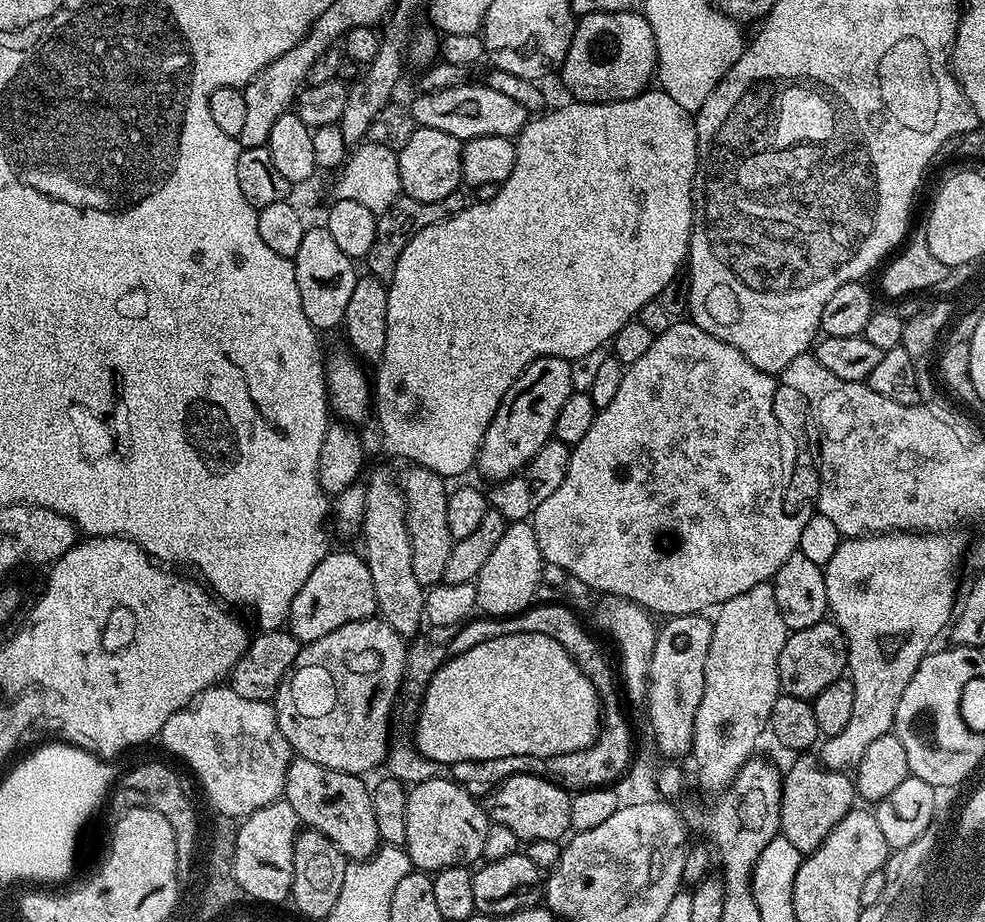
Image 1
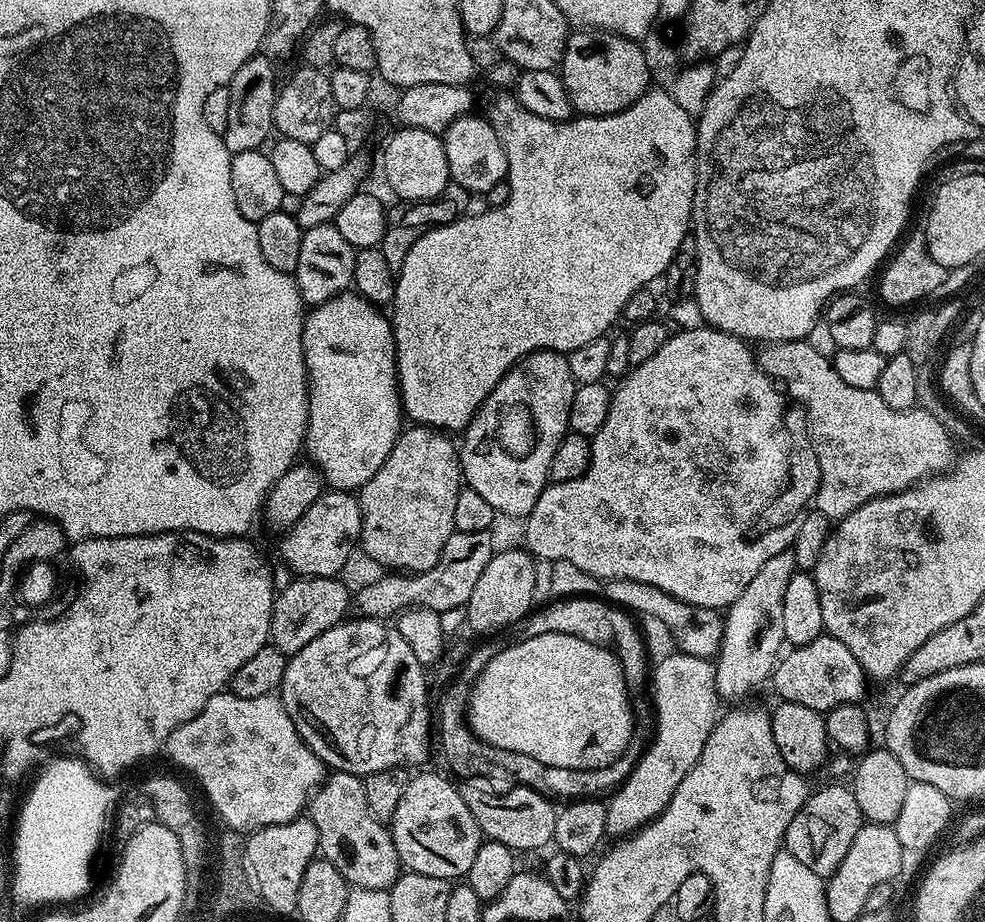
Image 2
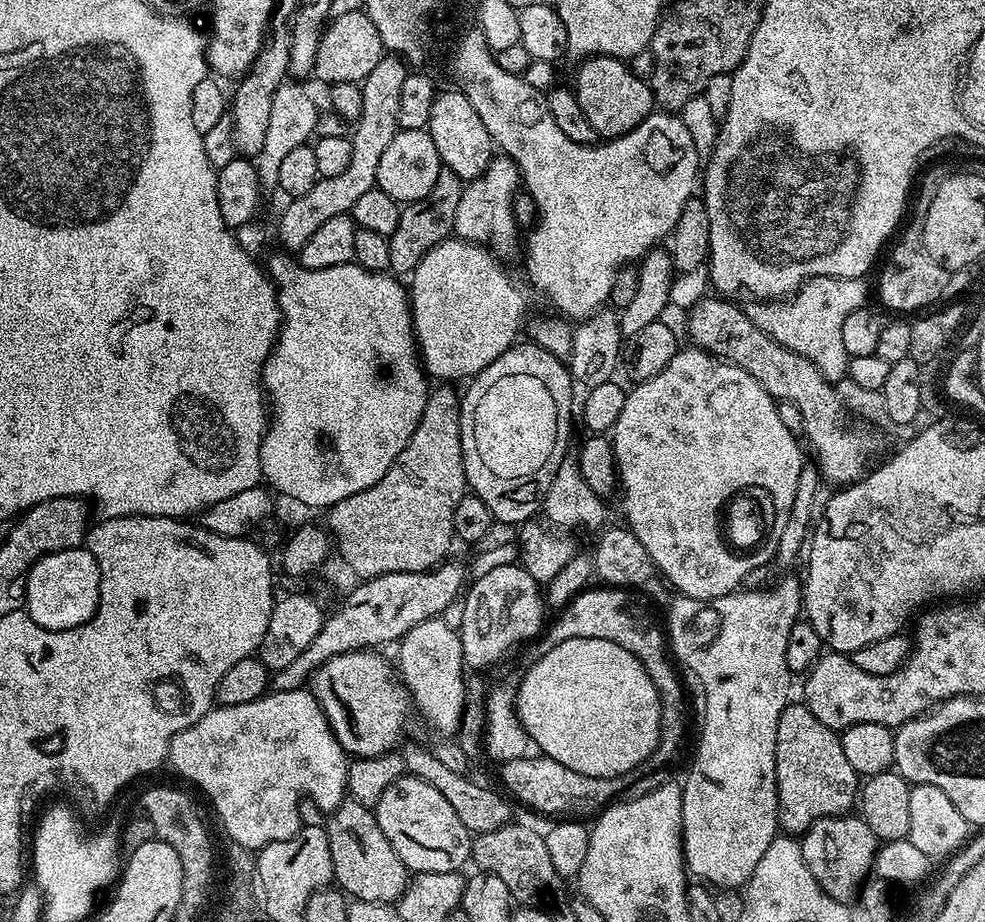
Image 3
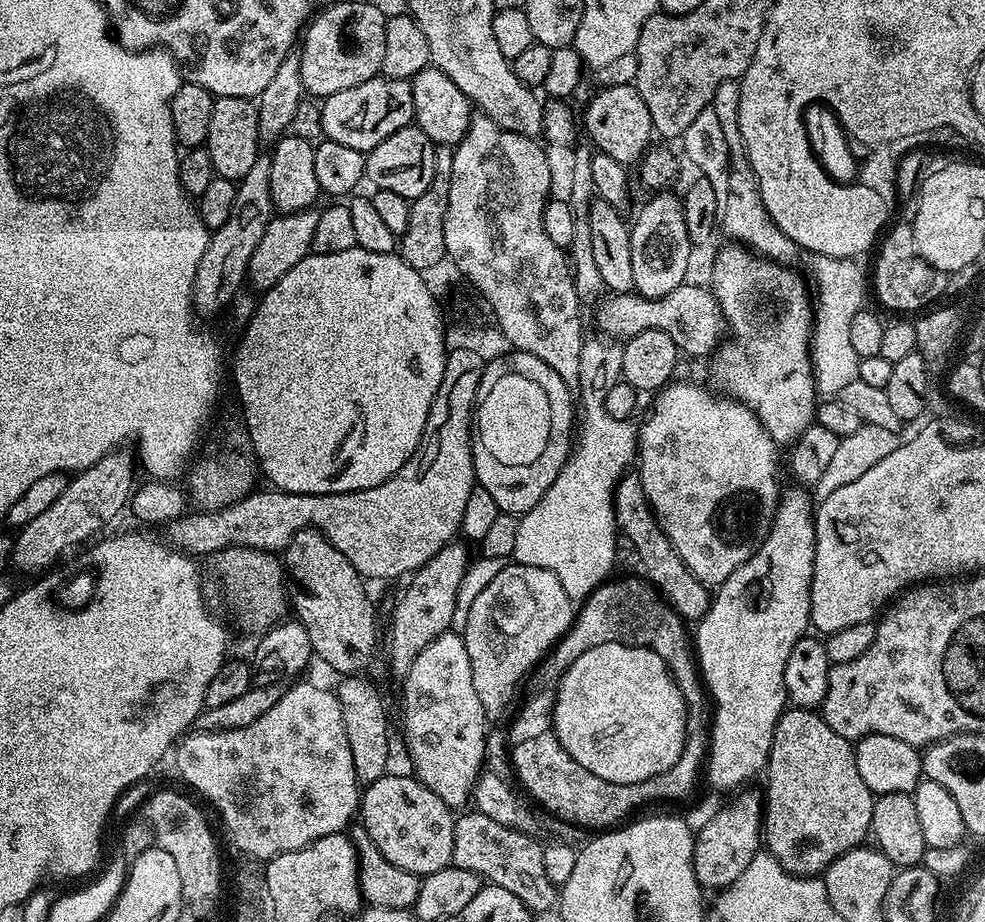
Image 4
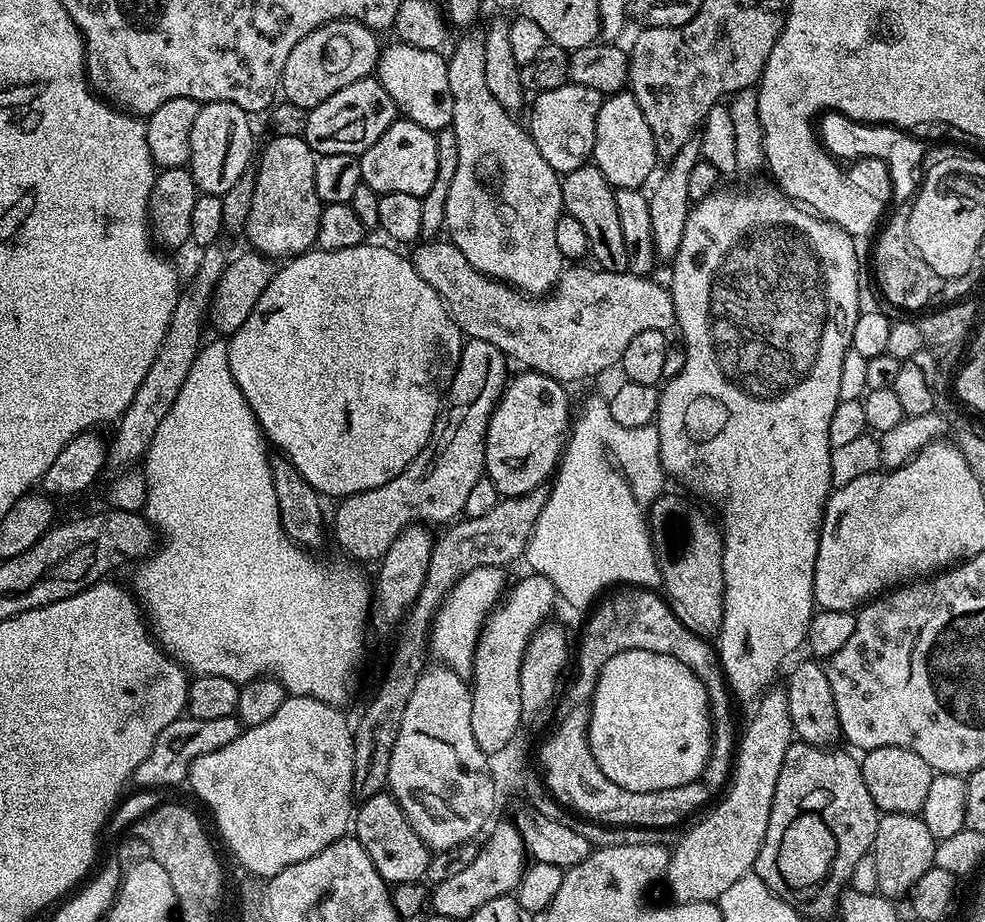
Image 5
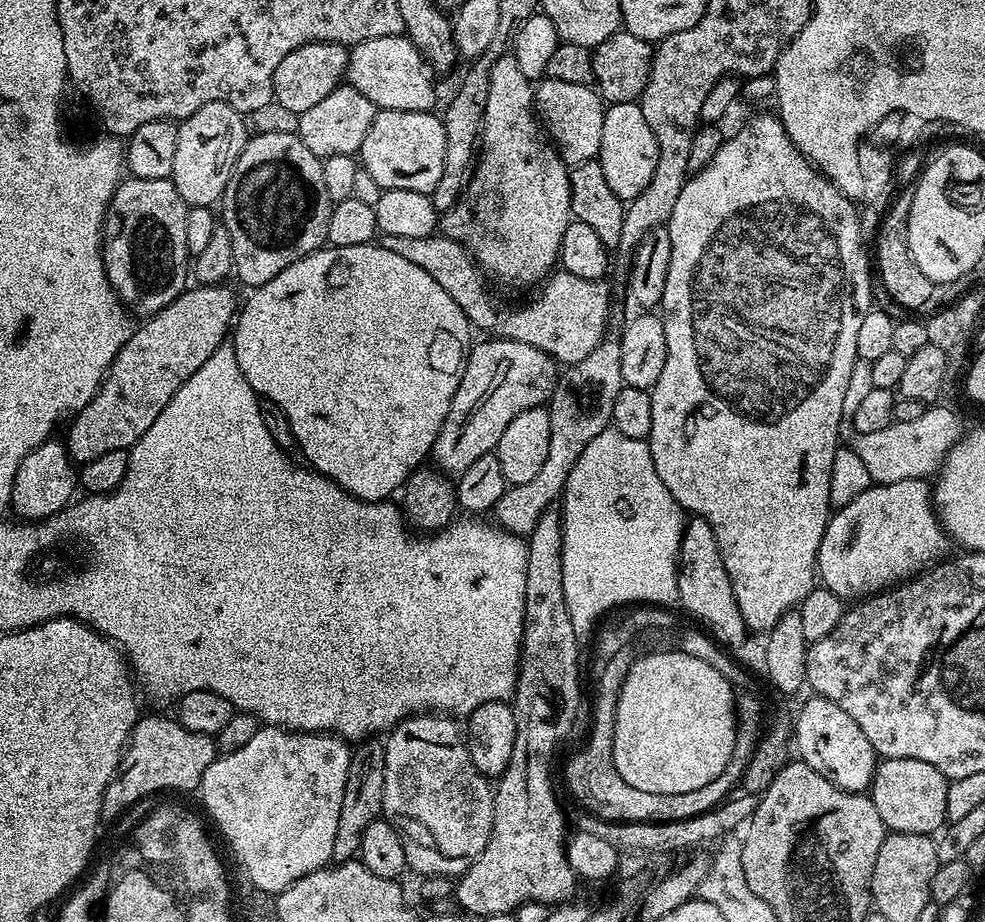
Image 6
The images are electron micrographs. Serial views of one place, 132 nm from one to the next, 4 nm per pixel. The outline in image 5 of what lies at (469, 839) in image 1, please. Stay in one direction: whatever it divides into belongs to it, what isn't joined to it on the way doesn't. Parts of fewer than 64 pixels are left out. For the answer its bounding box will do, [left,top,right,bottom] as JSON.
[354,791,430,885]

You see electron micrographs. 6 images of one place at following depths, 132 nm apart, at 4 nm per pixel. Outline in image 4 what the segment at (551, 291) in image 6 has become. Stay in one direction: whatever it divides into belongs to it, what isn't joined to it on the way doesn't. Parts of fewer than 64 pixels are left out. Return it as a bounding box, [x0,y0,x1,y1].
[599,283,722,357]

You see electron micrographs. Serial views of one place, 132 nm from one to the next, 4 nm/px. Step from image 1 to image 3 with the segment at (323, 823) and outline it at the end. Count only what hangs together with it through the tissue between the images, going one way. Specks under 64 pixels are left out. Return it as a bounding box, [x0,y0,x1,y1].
[326,798,410,905]

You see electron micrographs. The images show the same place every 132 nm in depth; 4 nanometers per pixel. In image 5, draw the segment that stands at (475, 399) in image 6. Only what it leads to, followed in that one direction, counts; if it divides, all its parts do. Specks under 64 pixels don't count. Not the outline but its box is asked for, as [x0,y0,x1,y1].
[336,339,510,561]

